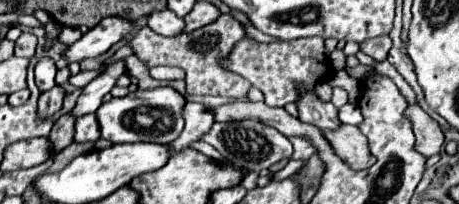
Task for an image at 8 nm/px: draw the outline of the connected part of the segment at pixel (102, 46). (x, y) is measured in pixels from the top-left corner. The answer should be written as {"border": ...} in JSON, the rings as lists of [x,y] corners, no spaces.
{"border":[[[106,17],[94,29],[84,33],[76,43],[72,43],[62,57],[68,63],[84,61],[90,57],[98,57],[106,53],[114,43],[118,43],[130,31],[130,21],[122,21],[120,17]]]}

